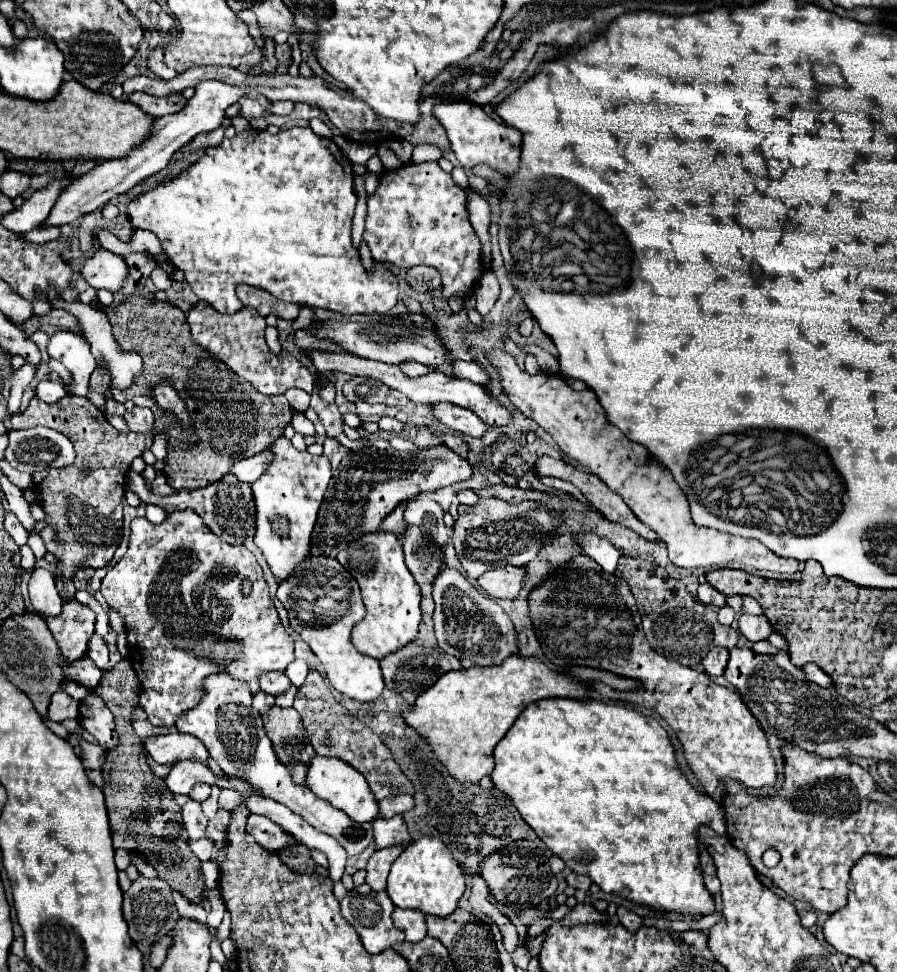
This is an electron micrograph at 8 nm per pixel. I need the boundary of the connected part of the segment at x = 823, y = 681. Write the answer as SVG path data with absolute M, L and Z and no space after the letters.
M814 663L806 665L806 667L804 667L804 673L806 673L806 679L808 679L810 683L816 683L816 685L820 685L820 687L832 687L830 677L828 677L822 669L818 669Z

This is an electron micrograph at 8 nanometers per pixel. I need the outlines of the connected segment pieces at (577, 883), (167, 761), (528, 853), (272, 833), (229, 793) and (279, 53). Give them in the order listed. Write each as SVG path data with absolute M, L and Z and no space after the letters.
M570 873L570 875L566 877L566 881L568 881L570 887L580 889L580 891L588 891L590 885L592 885L592 881L590 881L588 875L576 875L576 873Z
M182 733L146 737L142 745L150 753L150 757L160 765L174 765L176 761L182 759L196 759L202 763L208 761L206 747L196 737L182 735Z
M516 841L514 845L508 845L500 853L490 855L480 865L480 869L482 869L482 879L488 883L494 899L506 907L516 907L516 909L540 907L546 903L546 899L554 897L558 889L556 875L548 865L548 857L542 855L532 841Z
M262 815L248 817L248 833L256 839L258 845L272 851L286 849L286 845L298 845L298 841L290 833L286 833L280 825Z
M224 789L224 791L220 793L220 807L222 807L222 809L232 811L232 809L236 809L238 805L244 805L244 801L242 801L242 797L240 797L236 791Z
M288 43L276 45L276 59L278 59L278 67L280 67L280 69L286 69L286 67L292 63L292 57L290 57L290 45L288 45Z

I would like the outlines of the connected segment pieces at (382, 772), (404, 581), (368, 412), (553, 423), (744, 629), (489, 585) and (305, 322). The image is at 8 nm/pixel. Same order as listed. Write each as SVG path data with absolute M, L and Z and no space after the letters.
M316 669L308 671L308 677L306 677L304 685L298 689L292 707L302 717L304 729L306 729L310 741L312 741L312 747L314 747L316 755L336 757L336 759L352 765L358 773L364 775L364 779L368 781L376 801L380 801L384 797L400 795L400 793L412 793L410 781L402 775L402 771L394 763L392 753L388 751L388 747L378 739L378 735L372 733L370 727L366 727L356 717L350 717L348 709L342 707L332 697L330 689L326 687L322 675Z
M386 531L366 533L366 537L354 541L354 545L350 545L344 553L338 553L336 559L358 581L362 601L366 605L366 617L352 629L352 643L356 649L374 659L382 659L410 643L418 633L422 617L420 589L404 565L404 553L398 537Z
M358 403L358 415L368 419L368 417L380 417L384 415L384 407L382 405L368 405L368 403Z
M490 349L486 351L486 357L498 371L502 393L508 395L510 403L522 415L534 419L542 429L546 429L570 459L588 467L614 493L622 495L634 515L652 531L656 531L658 537L666 543L670 561L676 567L703 568L708 572L727 568L728 563L736 561L754 569L768 569L788 575L798 571L796 559L778 557L756 539L744 539L740 535L728 535L694 525L694 521L690 519L690 505L686 501L686 495L680 491L670 471L656 459L652 459L648 451L642 449L642 445L630 441L620 429L606 421L606 413L600 407L594 391L574 391L560 375L528 375L516 365L510 353L504 353L504 349Z
M748 613L740 615L738 629L748 641L762 641L768 639L768 635L772 633L772 627L764 615L748 615Z
M500 567L490 569L482 577L478 577L478 585L494 599L514 599L522 589L524 569L522 567Z
M300 307L300 315L298 319L292 323L292 329L308 329L314 323L314 313L308 307Z

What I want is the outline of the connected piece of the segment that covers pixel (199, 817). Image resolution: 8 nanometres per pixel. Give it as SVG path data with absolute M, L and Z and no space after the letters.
M188 799L188 803L182 807L182 817L184 817L184 827L190 835L190 839L200 839L206 833L206 815L202 813L202 807L198 801Z

